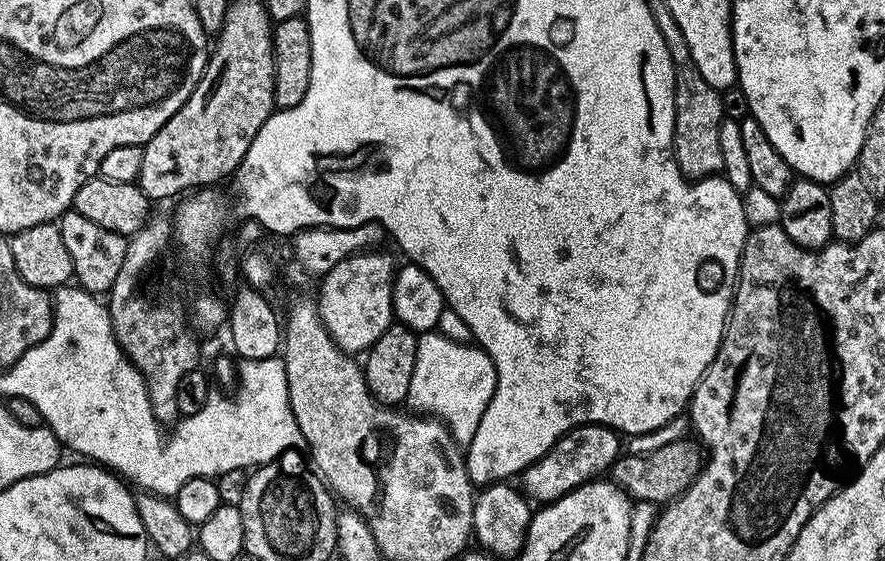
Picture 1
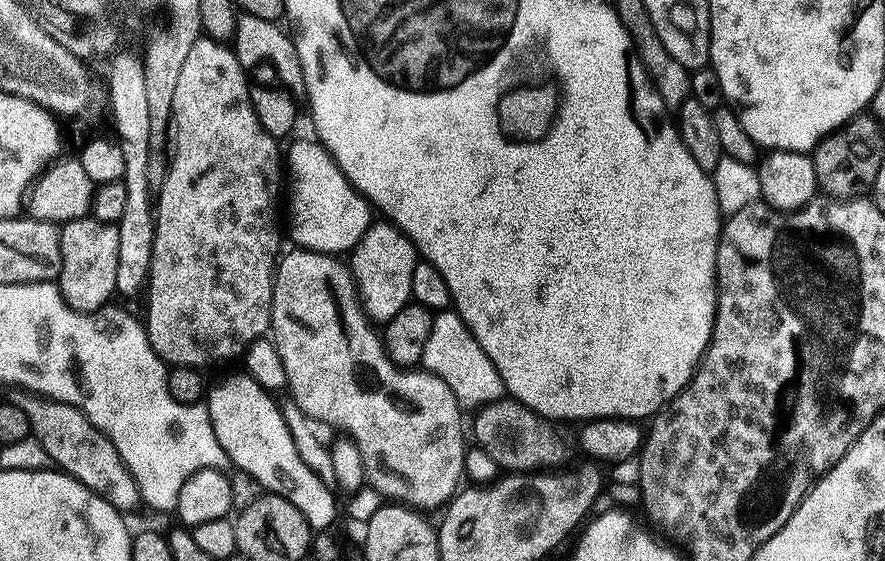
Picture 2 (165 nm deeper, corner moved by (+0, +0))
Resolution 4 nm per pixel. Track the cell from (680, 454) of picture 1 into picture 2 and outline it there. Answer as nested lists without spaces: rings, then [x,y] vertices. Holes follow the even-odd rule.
[[[505,398],[488,404],[475,413],[476,421],[471,421],[470,432],[476,435],[475,443],[498,466],[508,474],[539,474],[554,472],[569,467],[568,448],[560,437],[555,423],[530,410],[525,404]]]

